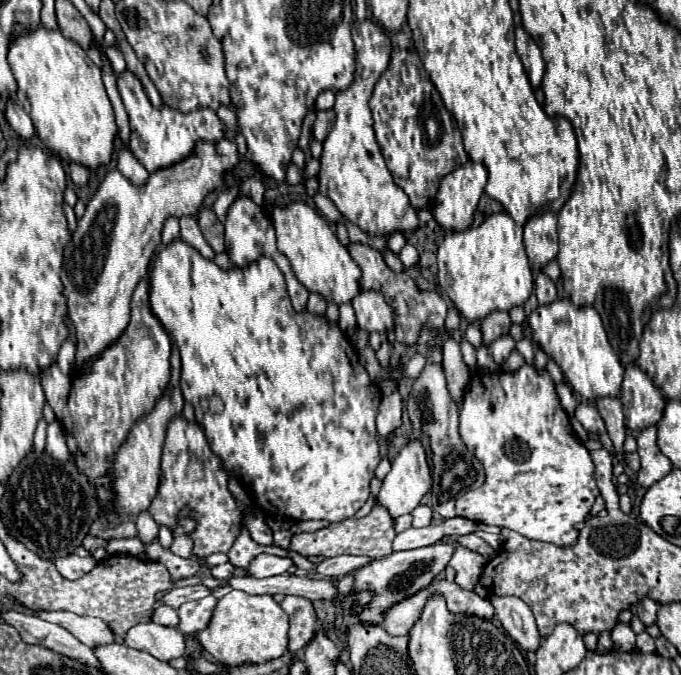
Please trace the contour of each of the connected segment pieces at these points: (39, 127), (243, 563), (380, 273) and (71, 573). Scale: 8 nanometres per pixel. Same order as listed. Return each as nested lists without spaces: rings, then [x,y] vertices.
[[[15,25],[7,59],[17,81],[17,101],[21,103],[25,113],[29,113],[41,141],[65,161],[81,163],[91,169],[109,163],[113,141],[117,137],[115,115],[103,87],[101,69],[87,57],[81,45],[63,37],[59,29],[45,29],[43,25],[37,25],[35,29],[25,29],[21,25]]]
[[[241,525],[241,531],[231,547],[231,551],[227,553],[229,555],[229,561],[235,565],[235,567],[243,567],[247,569],[249,561],[259,555],[259,553],[269,553],[279,557],[289,557],[288,552],[282,548],[272,546],[272,548],[266,548],[261,545],[257,545],[251,537],[249,537],[249,529],[245,525]]]
[[[351,243],[349,245],[349,253],[353,257],[353,261],[361,267],[363,277],[361,277],[361,287],[363,291],[381,291],[385,295],[385,301],[395,309],[397,313],[397,329],[395,329],[395,337],[399,343],[407,343],[407,345],[415,345],[419,331],[423,327],[425,321],[429,321],[431,327],[435,329],[443,329],[445,325],[445,317],[447,317],[448,306],[445,300],[437,292],[419,291],[415,281],[409,277],[407,271],[395,273],[387,267],[383,255],[377,249],[371,249],[369,245],[361,245],[361,243]]]
[[[67,555],[67,557],[61,557],[61,559],[55,559],[55,565],[57,565],[57,571],[65,577],[65,579],[81,579],[85,573],[89,573],[97,561],[89,555],[89,557],[79,557],[79,555]]]

